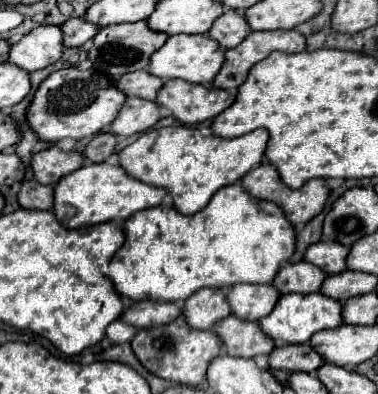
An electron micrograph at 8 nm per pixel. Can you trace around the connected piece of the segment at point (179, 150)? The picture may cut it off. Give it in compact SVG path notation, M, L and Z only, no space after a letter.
M170 126L144 132L118 154L118 162L128 176L150 186L162 186L172 196L176 210L182 214L194 214L208 204L214 192L238 182L248 170L258 166L266 142L266 130L252 130L238 138L218 138L212 134L204 136L196 128Z

